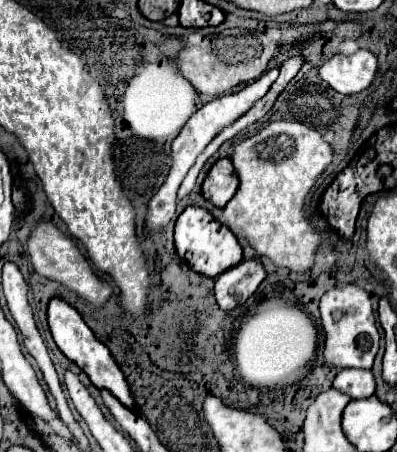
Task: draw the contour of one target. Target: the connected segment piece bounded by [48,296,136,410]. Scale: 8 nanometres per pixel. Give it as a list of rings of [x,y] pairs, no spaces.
[[[56,296],[50,298],[50,302],[48,302],[48,326],[50,326],[52,338],[54,338],[56,346],[60,348],[60,352],[68,360],[78,364],[88,374],[88,378],[92,380],[92,384],[96,388],[104,388],[104,390],[112,392],[122,404],[136,410],[136,406],[132,404],[132,396],[128,396],[128,384],[124,384],[124,374],[120,372],[118,364],[112,360],[112,354],[108,352],[108,348],[100,340],[96,340],[94,332],[86,326],[86,322],[82,320],[82,316],[78,314],[76,308],[72,308],[62,298],[56,298]]]

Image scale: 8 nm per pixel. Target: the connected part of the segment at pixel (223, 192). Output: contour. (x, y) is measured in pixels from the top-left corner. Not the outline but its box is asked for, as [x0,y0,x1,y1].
[202,158,238,208]

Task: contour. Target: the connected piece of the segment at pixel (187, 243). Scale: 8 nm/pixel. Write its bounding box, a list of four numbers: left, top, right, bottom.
[174,206,242,278]

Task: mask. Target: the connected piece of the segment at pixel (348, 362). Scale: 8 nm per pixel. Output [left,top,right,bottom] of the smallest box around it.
[320,284,380,370]

